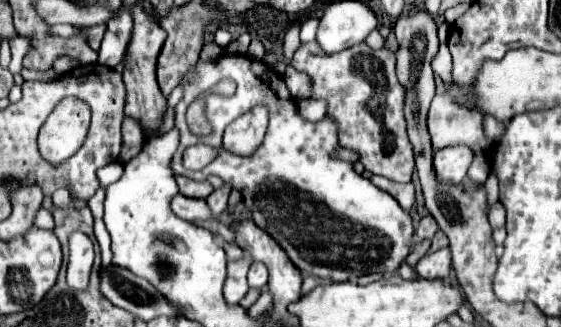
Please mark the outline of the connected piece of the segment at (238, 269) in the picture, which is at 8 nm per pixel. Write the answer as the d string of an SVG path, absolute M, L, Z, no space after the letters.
M243 257L241 261L229 261L227 265L227 281L225 281L225 301L229 305L237 305L247 295L247 271L253 263L251 257Z

